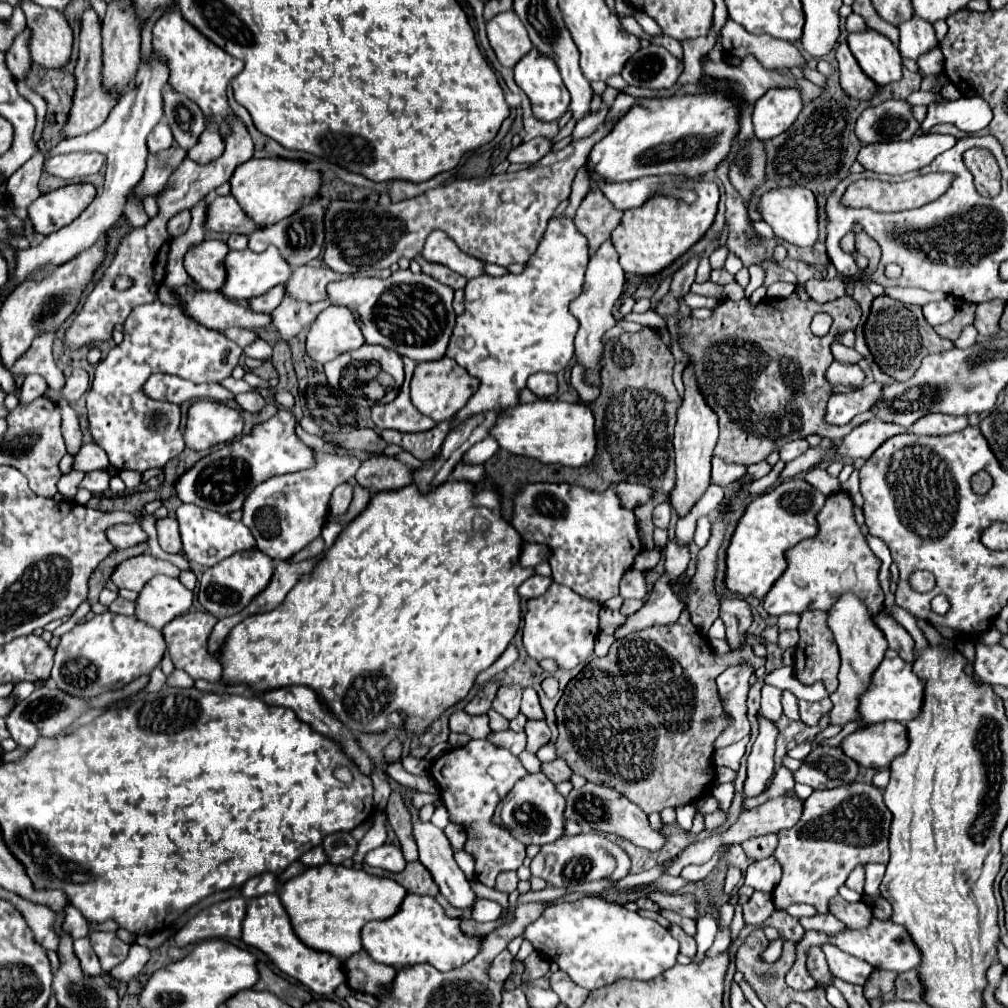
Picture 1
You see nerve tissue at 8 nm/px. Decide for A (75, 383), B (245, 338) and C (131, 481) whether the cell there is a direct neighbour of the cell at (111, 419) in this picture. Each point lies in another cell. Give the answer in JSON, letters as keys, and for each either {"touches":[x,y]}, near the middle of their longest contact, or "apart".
{"A":{"touches":[90,383]},"B":{"touches":[232,340]},"C":{"touches":[131,469]}}

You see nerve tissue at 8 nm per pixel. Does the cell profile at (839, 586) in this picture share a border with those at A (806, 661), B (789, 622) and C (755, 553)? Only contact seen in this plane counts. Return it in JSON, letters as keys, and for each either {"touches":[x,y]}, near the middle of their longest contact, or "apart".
{"A":{"touches":[813,609]},"B":{"touches":[787,613]},"C":{"touches":[794,546]}}

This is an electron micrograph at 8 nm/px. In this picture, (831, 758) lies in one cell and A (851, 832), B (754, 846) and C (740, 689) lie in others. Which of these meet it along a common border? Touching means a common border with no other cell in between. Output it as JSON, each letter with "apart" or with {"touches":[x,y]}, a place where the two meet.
{"A":{"touches":[835,787]},"B":"apart","C":"apart"}

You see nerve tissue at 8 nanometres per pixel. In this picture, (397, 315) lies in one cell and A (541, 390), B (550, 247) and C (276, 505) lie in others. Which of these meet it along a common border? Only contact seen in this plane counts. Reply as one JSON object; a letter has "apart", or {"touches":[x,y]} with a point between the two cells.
{"A":"apart","B":{"touches":[451,335]},"C":"apart"}

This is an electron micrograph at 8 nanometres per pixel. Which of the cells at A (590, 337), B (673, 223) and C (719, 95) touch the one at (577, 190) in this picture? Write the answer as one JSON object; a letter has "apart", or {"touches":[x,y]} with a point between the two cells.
{"A":"apart","B":"apart","C":{"touches":[588,174]}}

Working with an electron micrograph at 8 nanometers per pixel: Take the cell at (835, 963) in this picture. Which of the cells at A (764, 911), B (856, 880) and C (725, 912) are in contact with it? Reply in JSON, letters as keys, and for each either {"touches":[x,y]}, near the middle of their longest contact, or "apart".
{"A":"apart","B":"apart","C":"apart"}

